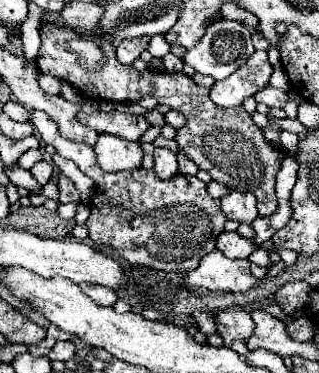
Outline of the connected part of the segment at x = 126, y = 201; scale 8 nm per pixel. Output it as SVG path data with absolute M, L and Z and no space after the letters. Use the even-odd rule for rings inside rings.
M31 111L31 123L35 131L41 135L43 143L49 143L55 147L55 151L65 157L75 161L75 165L95 181L97 191L101 195L95 195L95 199L89 201L91 215L87 219L87 229L89 229L89 239L95 245L101 245L113 253L117 253L121 259L125 259L131 265L145 265L153 267L159 271L193 271L199 265L199 259L215 249L215 239L223 231L225 217L219 207L219 199L213 199L207 193L207 185L199 181L197 177L185 177L181 173L173 175L173 179L161 181L153 169L135 169L131 173L105 173L95 159L93 147L87 147L83 143L75 143L69 139L59 137L57 125L43 113L43 111Z

